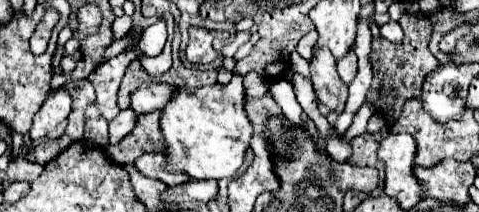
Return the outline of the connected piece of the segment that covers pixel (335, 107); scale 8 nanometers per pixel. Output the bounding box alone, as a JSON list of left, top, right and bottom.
[310,49,348,115]

